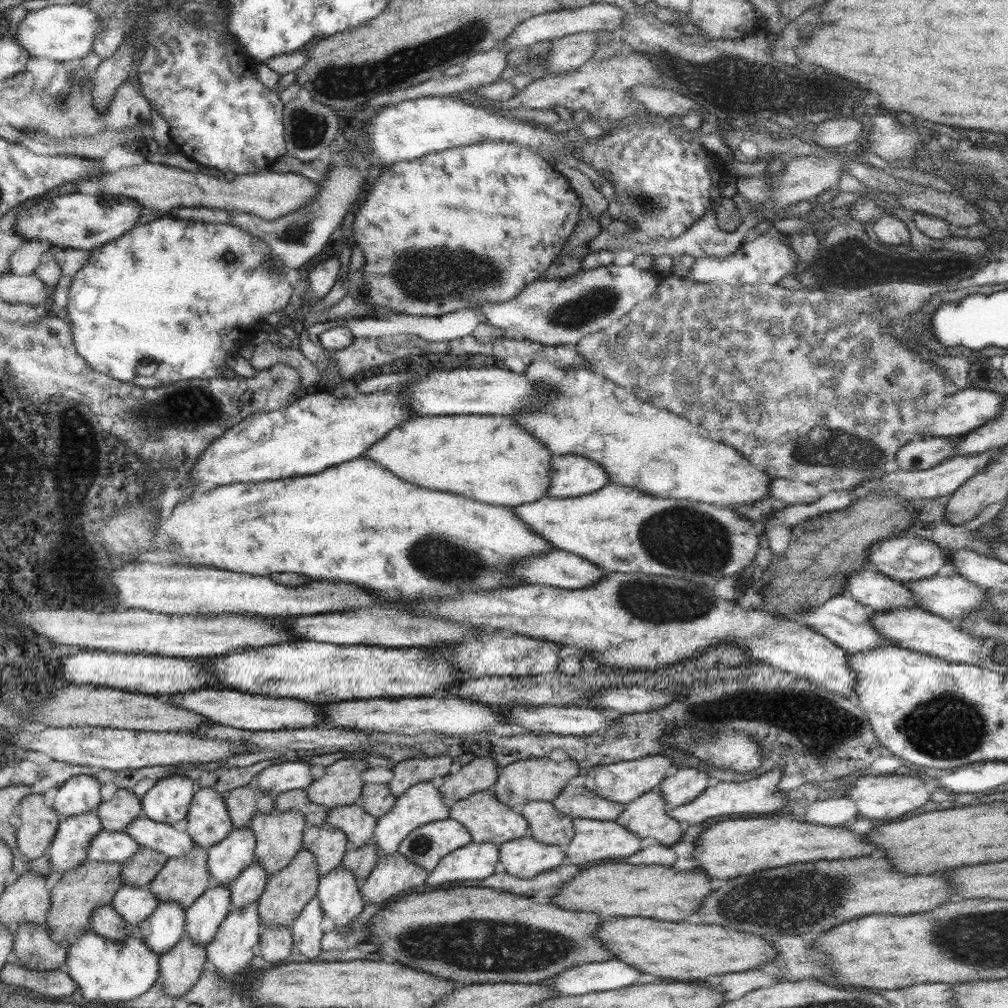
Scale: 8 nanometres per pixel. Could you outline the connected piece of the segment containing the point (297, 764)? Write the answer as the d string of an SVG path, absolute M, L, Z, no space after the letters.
M285 761L281 764L271 765L257 775L260 791L268 793L273 801L282 791L306 789L313 782L310 775L310 765L304 761Z

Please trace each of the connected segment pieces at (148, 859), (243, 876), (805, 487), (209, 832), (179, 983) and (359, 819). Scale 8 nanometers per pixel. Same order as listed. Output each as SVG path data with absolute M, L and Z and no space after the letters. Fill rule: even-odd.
M140 846L134 856L121 864L123 884L148 888L167 859L164 853Z
M256 860L252 861L232 884L228 885L234 909L241 909L258 901L265 889L269 876L265 868Z
M773 477L770 483L770 498L782 504L812 504L820 500L817 489L799 480Z
M212 788L196 789L185 818L189 822L186 832L205 848L225 839L234 828L225 798Z
M185 932L172 950L159 956L159 977L168 998L181 998L194 984L207 961L206 946L194 942Z
M356 802L328 810L327 820L332 828L341 830L348 839L349 847L360 848L372 841L377 819Z

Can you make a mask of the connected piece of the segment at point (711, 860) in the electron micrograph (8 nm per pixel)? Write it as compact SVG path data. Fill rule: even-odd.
M776 816L764 820L727 819L726 822L711 825L699 836L693 850L693 858L696 859L696 867L705 870L713 880L725 882L742 875L754 874L756 871L794 863L868 856L872 850L874 846L866 844L860 834L802 822L795 816Z

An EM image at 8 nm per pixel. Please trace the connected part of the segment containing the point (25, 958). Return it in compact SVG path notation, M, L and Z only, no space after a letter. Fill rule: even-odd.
M22 923L13 936L12 954L28 970L62 970L66 974L67 947L66 941L54 942L46 924Z

